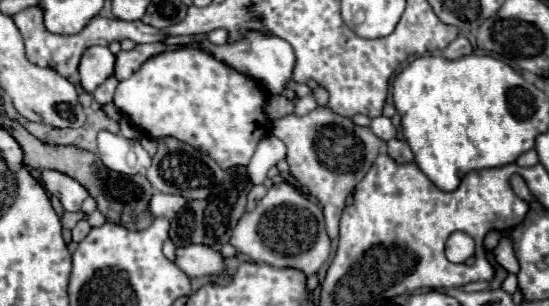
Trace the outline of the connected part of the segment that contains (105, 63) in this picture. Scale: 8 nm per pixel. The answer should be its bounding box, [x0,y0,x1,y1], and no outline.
[80,46,116,92]

